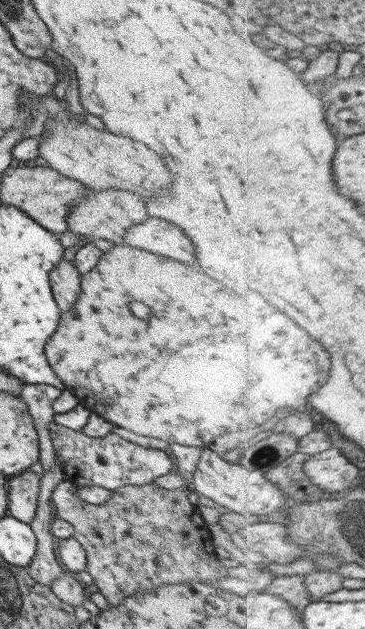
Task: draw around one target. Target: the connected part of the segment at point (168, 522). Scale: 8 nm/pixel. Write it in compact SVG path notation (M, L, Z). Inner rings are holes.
M66 479L59 481L51 492L55 517L72 525L72 537L85 551L84 570L90 574L93 585L109 605L120 605L125 597L160 585L177 584L179 581L215 581L225 569L226 565L213 549L209 527L186 498L186 488L160 491L151 485L123 485L111 490L110 498L98 506L84 503L76 495L77 489Z

